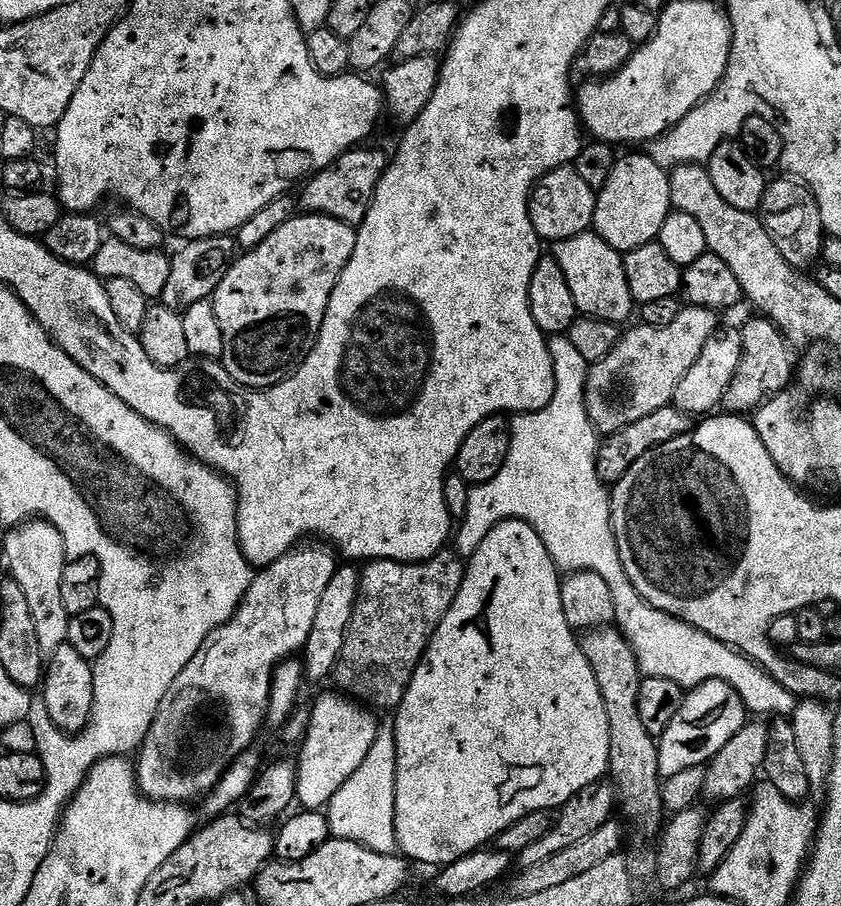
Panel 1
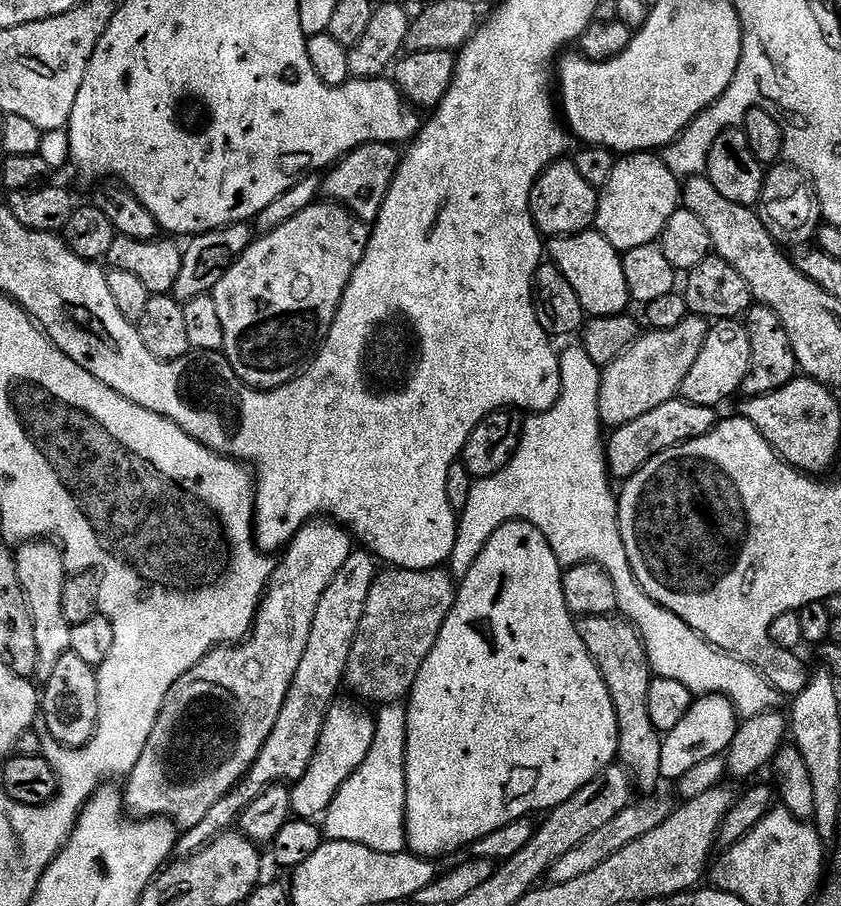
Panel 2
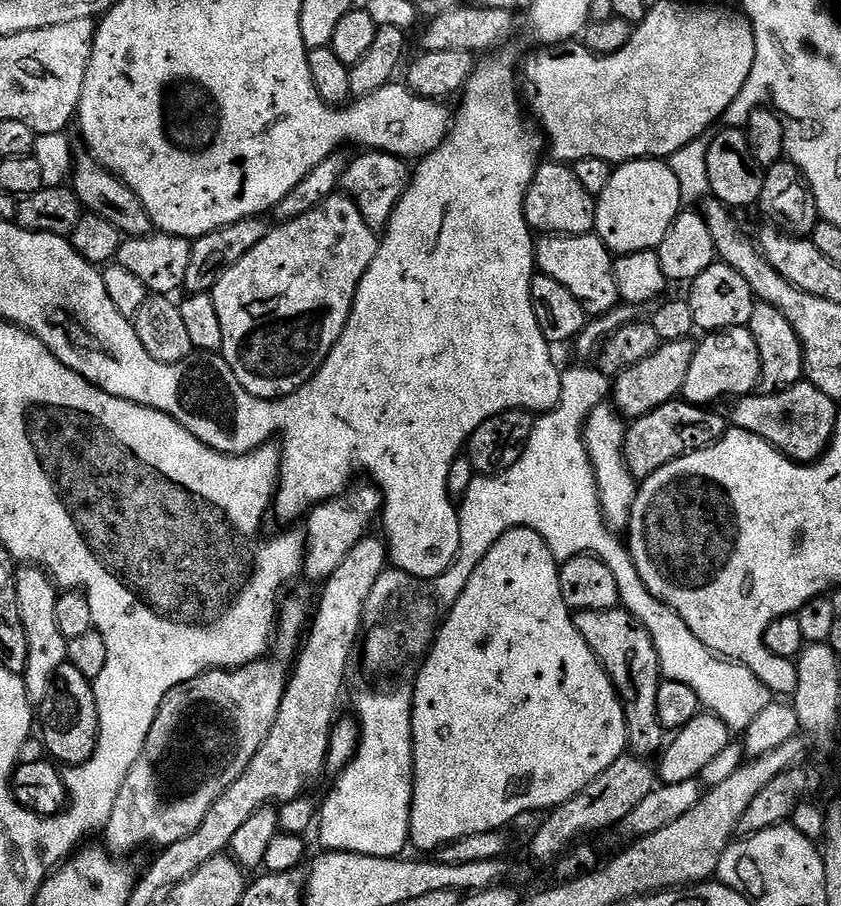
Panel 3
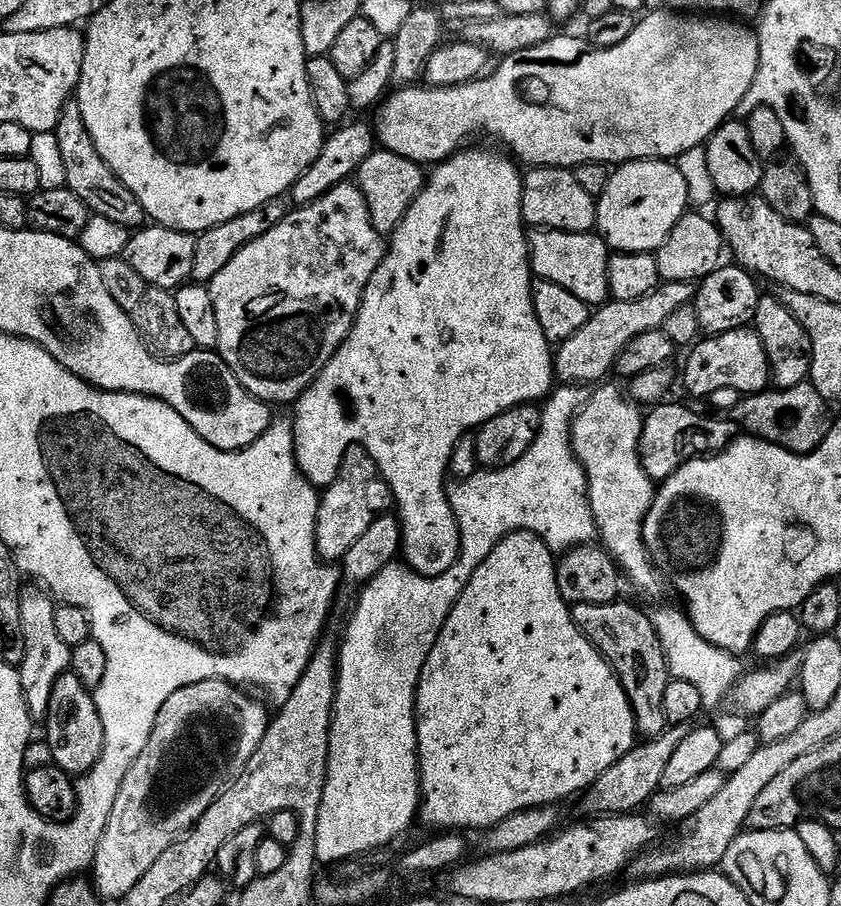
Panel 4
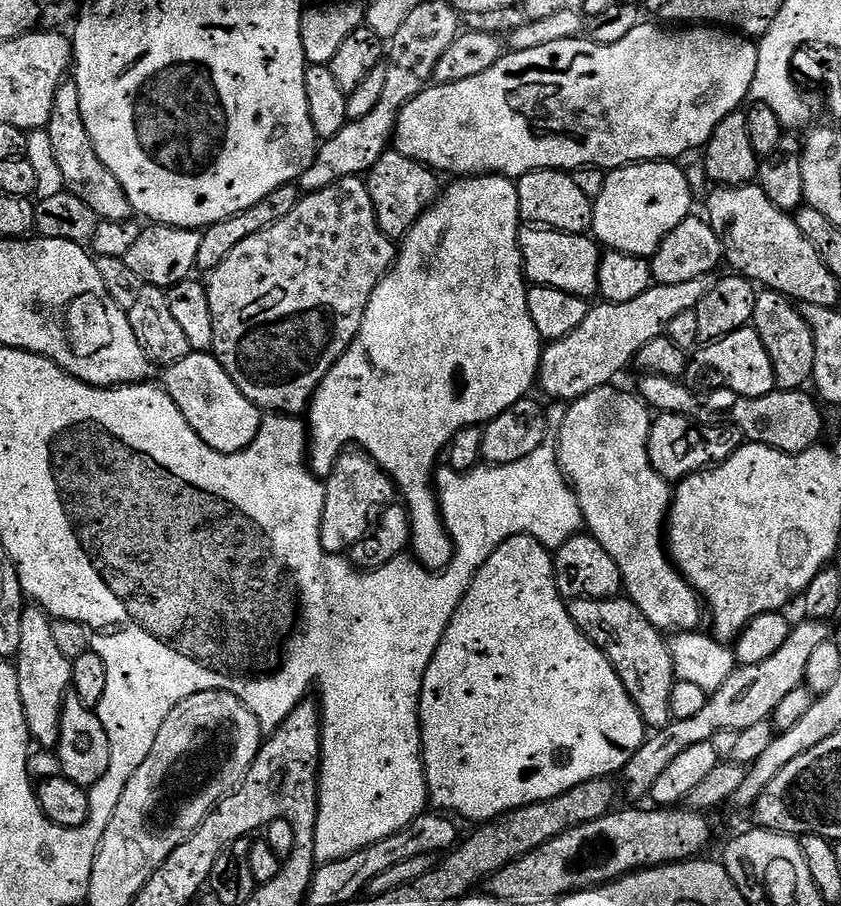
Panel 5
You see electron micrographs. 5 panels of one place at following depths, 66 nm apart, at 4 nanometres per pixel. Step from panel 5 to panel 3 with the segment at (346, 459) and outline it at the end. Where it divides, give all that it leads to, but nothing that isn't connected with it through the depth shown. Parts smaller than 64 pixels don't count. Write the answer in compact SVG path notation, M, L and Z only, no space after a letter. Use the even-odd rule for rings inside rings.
M371 482L359 484L353 483L345 491L343 496L336 496L333 500L325 500L317 504L315 508L307 513L308 525L302 528L302 535L306 541L304 550L303 575L309 576L312 580L323 582L338 570L342 558L350 554L354 542L361 540L369 531L372 519L381 515L384 507L384 494L377 485Z

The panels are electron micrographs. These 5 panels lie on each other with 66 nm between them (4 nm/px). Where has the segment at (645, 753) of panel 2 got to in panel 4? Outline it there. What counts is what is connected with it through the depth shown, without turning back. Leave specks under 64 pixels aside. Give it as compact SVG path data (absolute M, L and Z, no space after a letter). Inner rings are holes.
M618 599L613 604L573 604L572 621L615 670L632 707L637 733L644 740L657 740L670 727L666 710L662 710L662 697L666 694L670 679L668 663L662 642L652 625L651 615L632 604L624 603L623 599Z

